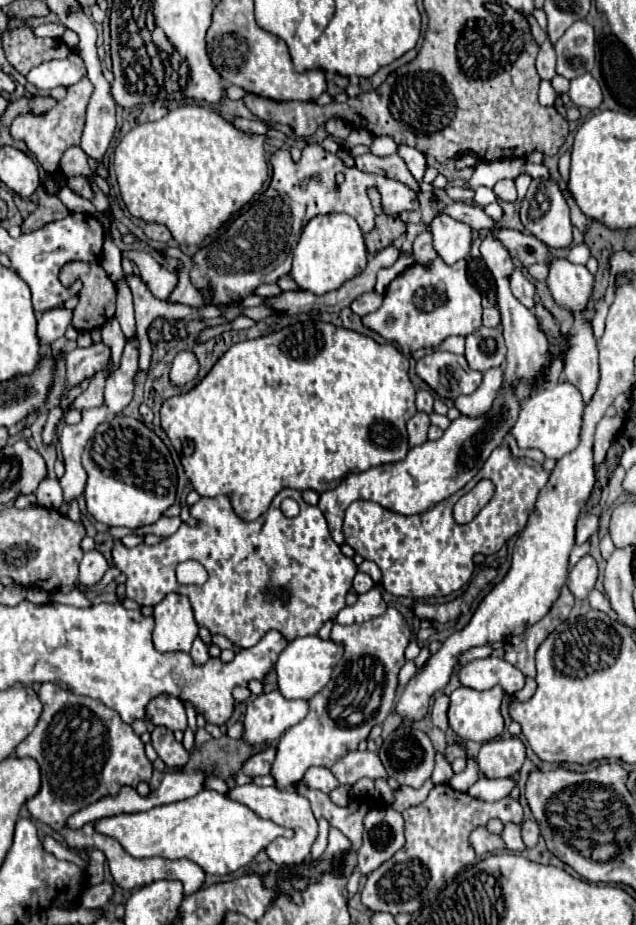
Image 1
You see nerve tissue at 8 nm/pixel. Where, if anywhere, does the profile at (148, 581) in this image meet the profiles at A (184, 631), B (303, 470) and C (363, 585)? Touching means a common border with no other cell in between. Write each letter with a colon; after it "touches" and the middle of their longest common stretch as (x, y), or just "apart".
A: touches (187, 599)
B: touches (256, 517)
C: touches (352, 580)

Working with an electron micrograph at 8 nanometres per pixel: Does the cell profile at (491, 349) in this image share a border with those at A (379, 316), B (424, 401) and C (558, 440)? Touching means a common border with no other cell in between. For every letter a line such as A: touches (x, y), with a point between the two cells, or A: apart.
A: touches (474, 331)
B: apart
C: apart

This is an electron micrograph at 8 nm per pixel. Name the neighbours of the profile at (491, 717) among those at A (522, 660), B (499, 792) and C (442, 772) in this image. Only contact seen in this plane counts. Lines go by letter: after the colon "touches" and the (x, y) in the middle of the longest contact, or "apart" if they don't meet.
A: apart
B: apart
C: apart

